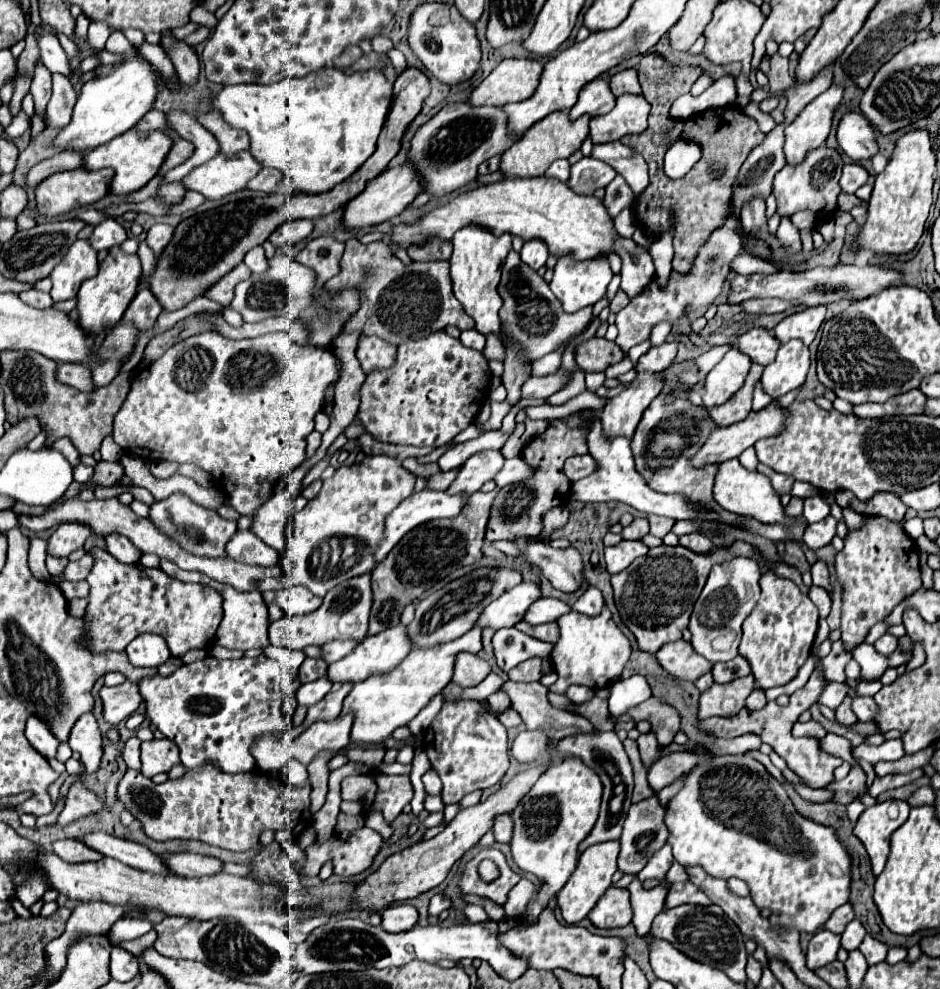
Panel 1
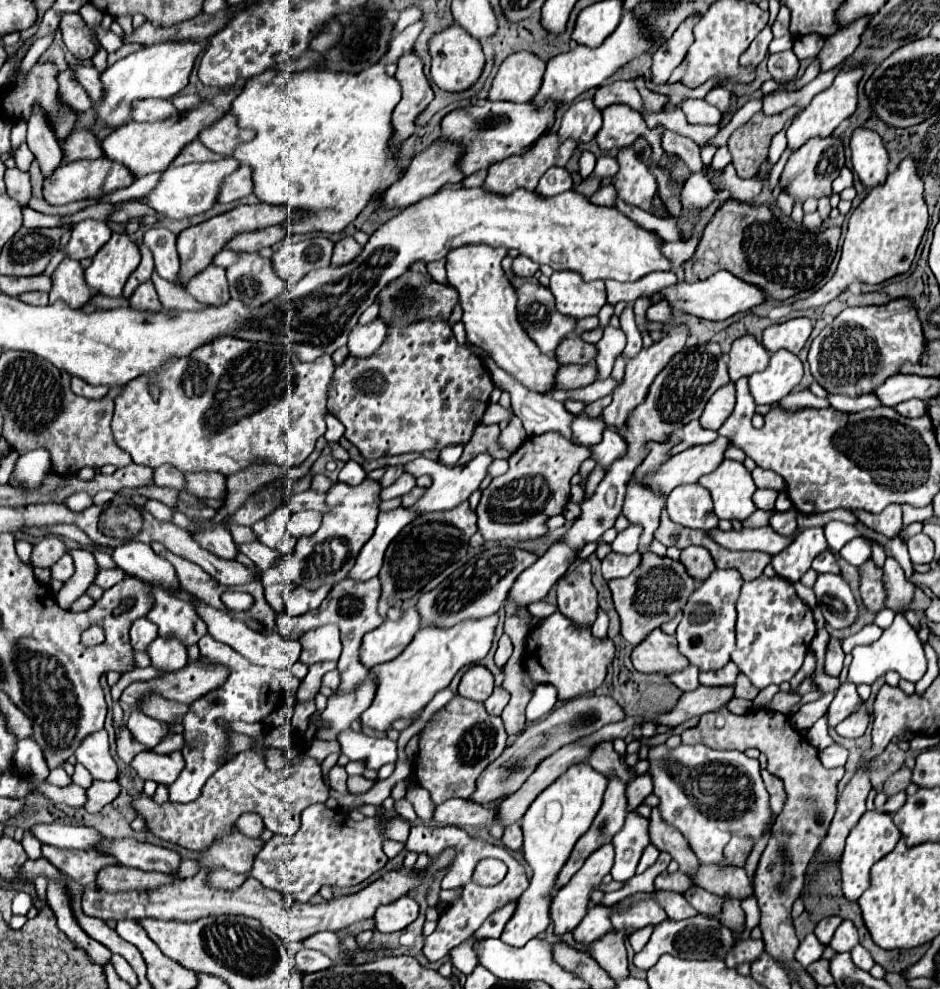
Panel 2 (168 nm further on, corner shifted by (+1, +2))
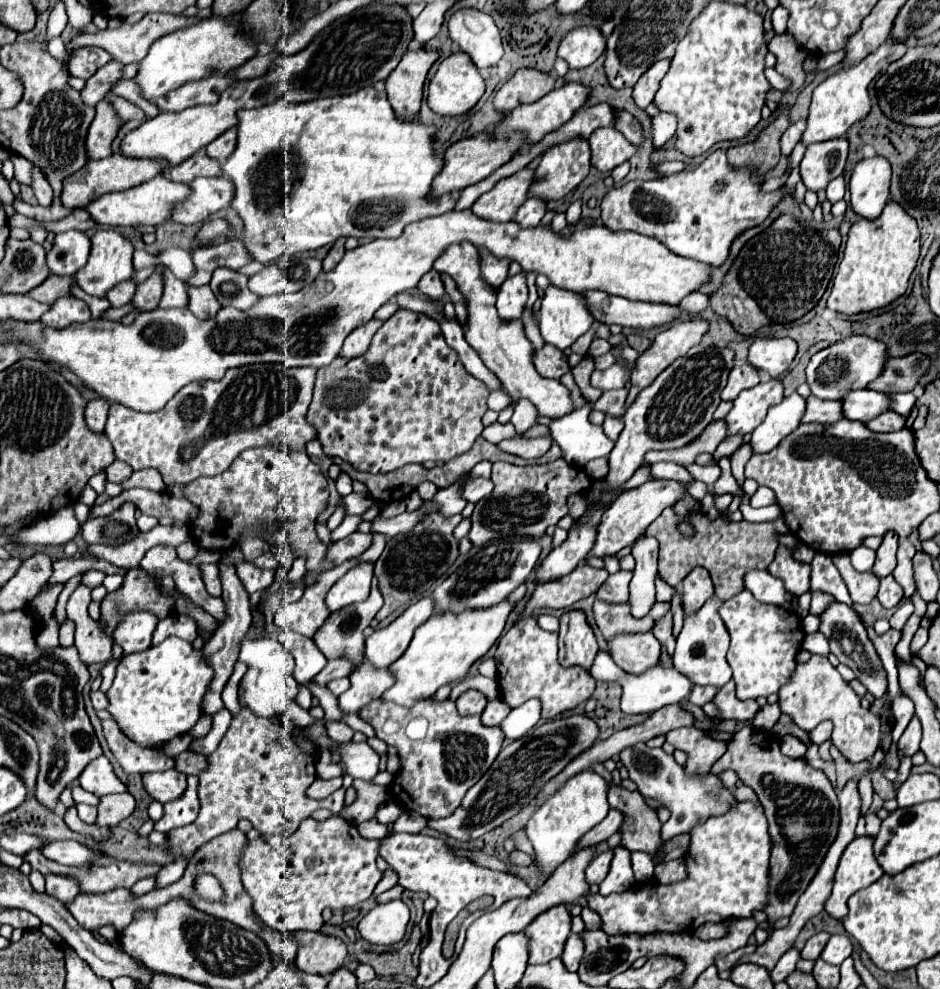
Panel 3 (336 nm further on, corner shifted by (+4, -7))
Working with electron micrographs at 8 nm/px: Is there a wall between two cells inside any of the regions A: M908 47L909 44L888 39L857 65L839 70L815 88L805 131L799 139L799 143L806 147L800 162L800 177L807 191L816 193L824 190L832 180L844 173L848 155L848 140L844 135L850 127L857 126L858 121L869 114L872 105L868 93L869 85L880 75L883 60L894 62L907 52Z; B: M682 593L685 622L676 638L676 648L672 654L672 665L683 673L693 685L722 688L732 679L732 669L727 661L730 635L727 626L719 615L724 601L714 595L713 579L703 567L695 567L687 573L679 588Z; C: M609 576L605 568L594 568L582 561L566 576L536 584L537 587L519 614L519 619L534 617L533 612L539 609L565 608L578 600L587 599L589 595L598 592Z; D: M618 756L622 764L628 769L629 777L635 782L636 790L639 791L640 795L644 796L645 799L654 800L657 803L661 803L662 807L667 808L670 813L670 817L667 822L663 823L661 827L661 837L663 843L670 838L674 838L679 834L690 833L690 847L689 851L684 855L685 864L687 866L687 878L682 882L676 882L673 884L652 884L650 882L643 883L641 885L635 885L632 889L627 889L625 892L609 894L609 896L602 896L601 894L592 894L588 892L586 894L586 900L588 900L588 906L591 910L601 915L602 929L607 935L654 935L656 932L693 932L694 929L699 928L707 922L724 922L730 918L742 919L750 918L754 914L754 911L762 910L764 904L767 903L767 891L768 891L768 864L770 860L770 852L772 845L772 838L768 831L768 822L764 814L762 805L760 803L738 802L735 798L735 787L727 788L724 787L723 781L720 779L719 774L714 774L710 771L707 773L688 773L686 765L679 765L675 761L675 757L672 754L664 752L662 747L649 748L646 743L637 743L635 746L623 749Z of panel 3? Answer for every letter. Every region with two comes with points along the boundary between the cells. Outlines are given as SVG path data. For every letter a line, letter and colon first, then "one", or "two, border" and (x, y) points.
A: two, border (843, 137), (825, 139), (809, 143), (805, 146)
B: two, border (713, 595), (697, 610), (685, 615)
C: one
D: two, border (738, 802), (722, 815), (711, 816), (706, 820), (700, 821), (690, 830), (690, 833)

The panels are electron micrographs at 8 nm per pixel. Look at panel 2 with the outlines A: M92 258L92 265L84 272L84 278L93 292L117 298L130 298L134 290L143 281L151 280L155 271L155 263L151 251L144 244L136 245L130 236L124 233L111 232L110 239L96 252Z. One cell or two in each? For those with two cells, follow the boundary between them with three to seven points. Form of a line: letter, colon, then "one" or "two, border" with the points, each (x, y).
A: two, border (139, 246), (140, 259), (137, 267), (122, 287), (123, 295)

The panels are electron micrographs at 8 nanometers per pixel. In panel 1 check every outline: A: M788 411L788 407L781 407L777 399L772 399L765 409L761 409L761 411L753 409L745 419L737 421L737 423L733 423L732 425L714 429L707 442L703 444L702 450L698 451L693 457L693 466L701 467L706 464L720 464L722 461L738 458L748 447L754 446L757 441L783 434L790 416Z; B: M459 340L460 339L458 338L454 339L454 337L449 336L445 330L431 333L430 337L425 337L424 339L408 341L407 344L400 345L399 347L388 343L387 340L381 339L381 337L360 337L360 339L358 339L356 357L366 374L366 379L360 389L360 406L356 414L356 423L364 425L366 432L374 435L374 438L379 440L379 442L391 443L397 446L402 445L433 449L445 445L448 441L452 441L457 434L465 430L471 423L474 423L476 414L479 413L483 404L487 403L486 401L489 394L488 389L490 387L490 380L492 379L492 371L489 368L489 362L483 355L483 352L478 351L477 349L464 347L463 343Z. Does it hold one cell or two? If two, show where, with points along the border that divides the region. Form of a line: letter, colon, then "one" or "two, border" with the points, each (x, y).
A: one
B: two, border (397, 347), (396, 359), (390, 368), (378, 369), (366, 374)

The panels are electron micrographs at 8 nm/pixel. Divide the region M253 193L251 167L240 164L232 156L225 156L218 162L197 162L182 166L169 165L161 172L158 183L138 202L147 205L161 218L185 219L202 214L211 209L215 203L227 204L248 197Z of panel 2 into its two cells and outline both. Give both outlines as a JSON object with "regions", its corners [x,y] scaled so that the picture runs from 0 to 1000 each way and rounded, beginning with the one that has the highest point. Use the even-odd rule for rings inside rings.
{"regions":[[[[239,158],[232,164],[210,164],[194,168],[180,167],[177,173],[171,174],[168,185],[155,197],[148,199],[147,204],[156,207],[171,220],[197,221],[221,213],[229,207],[233,186],[250,173],[255,165],[247,158]]],[[[255,166],[246,177],[233,186],[229,205],[241,206],[264,199],[269,195],[269,184],[267,184],[267,169]]]]}

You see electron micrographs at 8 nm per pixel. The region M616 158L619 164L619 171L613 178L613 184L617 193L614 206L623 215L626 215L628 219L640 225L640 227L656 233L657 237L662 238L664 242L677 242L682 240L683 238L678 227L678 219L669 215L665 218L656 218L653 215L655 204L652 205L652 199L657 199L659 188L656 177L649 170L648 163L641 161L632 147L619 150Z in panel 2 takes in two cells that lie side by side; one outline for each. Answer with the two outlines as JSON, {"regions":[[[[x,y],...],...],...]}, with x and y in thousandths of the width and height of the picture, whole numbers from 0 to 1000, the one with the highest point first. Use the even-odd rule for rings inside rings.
{"regions":[[[[672,149],[659,152],[655,160],[659,173],[652,186],[656,200],[695,216],[697,206],[694,207],[694,201],[699,201],[701,190],[689,165],[682,163]]],[[[659,200],[654,201],[653,208],[681,230],[698,236],[699,240],[704,241],[706,245],[720,245],[727,242],[721,230],[721,221],[716,218],[710,217],[707,220],[698,220],[697,217],[665,205]]]]}

